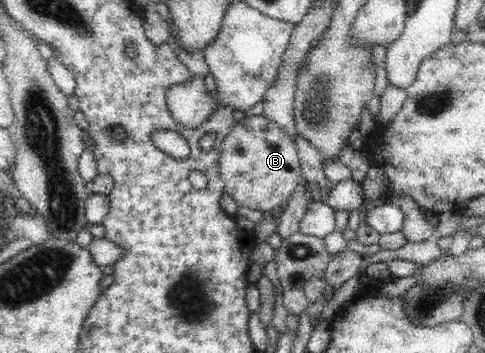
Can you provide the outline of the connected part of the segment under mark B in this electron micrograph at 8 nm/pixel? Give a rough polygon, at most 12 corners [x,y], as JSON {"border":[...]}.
{"border":[[265,115],[221,145],[224,193],[277,213],[303,181],[294,139]]}

